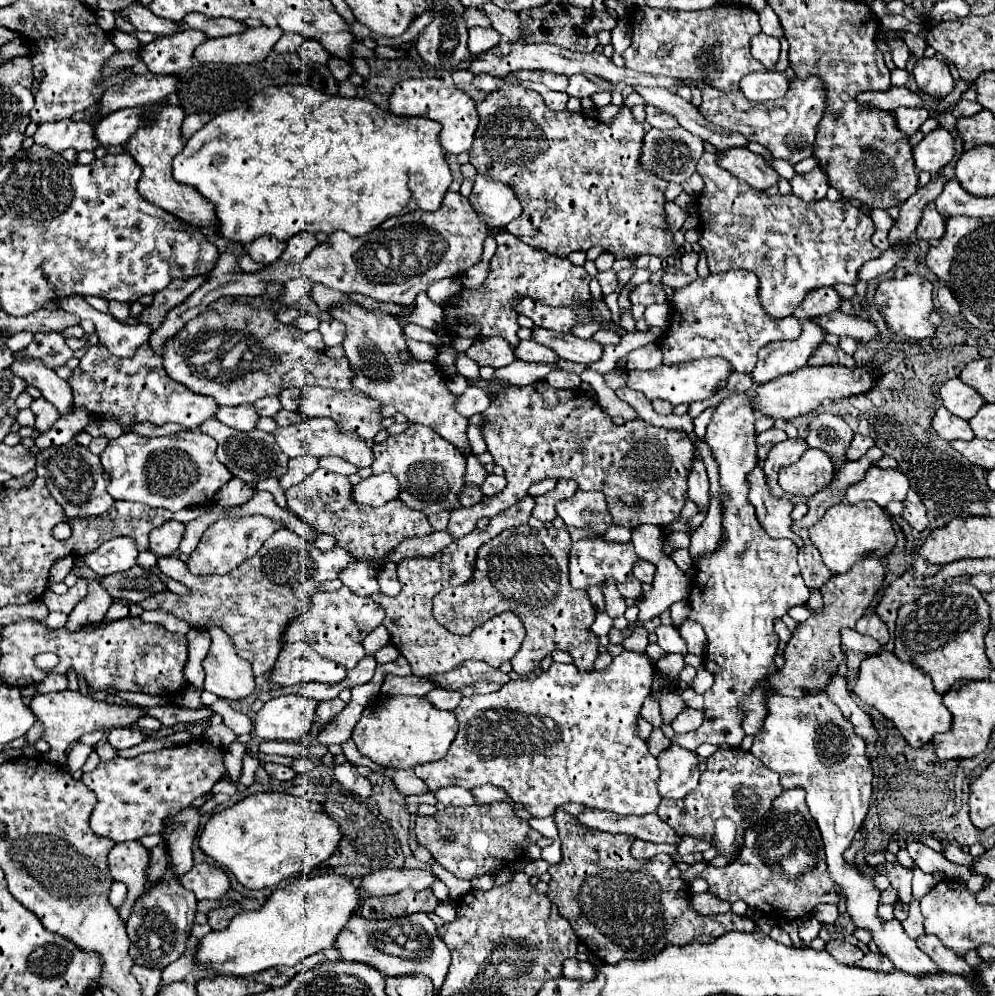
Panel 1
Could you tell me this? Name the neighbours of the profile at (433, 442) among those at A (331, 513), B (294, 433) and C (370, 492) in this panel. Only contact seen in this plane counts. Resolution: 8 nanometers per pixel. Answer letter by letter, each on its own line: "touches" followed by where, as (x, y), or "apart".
A: touches (412, 508)
B: touches (373, 456)
C: touches (396, 479)

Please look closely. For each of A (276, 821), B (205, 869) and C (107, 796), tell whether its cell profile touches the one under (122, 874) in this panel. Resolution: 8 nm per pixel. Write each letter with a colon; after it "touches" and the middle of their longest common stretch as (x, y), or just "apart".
A: apart
B: apart
C: touches (127, 841)

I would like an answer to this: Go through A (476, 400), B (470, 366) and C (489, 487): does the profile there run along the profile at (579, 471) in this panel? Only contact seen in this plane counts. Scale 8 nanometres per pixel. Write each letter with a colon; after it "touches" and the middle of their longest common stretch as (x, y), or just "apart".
A: touches (484, 393)
B: touches (474, 379)
C: touches (501, 491)

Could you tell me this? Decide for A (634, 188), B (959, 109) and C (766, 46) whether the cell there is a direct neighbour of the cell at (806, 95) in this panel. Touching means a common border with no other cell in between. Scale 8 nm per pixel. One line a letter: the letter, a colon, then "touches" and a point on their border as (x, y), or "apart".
A: apart
B: apart
C: apart

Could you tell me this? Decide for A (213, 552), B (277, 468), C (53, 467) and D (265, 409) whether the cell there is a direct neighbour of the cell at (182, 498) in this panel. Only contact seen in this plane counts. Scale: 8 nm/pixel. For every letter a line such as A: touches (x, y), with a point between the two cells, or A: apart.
A: apart
B: touches (216, 452)
C: touches (108, 480)
D: apart

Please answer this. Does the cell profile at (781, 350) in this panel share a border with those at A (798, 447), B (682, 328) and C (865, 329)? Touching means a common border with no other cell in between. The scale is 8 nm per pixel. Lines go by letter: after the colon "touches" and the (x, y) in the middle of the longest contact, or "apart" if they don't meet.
A: apart
B: touches (773, 341)
C: touches (819, 325)

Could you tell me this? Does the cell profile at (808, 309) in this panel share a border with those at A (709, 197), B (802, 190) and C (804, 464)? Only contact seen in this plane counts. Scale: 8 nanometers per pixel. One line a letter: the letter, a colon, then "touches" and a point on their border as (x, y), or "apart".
A: touches (807, 293)
B: apart
C: apart

